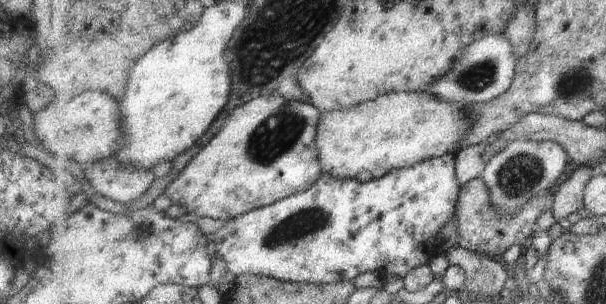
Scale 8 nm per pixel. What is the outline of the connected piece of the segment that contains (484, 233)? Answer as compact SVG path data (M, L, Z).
M482 177L461 185L460 198L457 202L457 223L459 226L459 245L466 250L500 258L512 246L524 247L537 231L538 218L552 208L555 194L560 186L554 186L538 198L532 199L517 215L500 214L493 205L489 186Z

